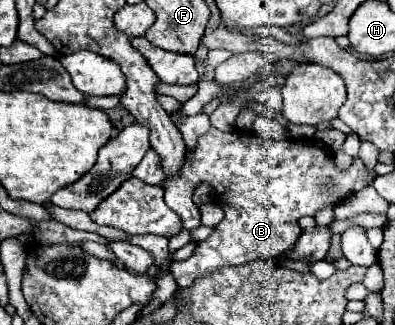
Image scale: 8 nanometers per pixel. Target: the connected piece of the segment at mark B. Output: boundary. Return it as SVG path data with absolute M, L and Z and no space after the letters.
M212 127L198 137L194 149L186 149L180 171L168 175L162 183L166 205L174 211L180 207L180 189L198 183L208 183L214 189L214 201L224 211L224 219L214 235L198 243L194 255L186 261L172 263L178 287L186 289L196 279L208 277L222 267L244 265L290 251L302 233L298 225L302 215L318 213L328 205L334 207L338 201L344 203L372 181L374 175L360 157L342 169L334 163L334 157L314 141L272 141L248 131L220 131Z

